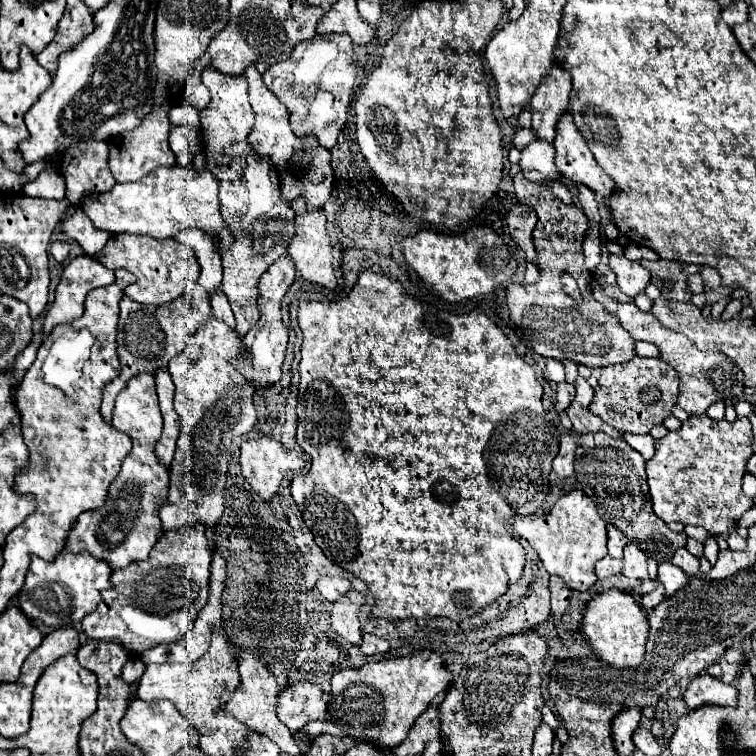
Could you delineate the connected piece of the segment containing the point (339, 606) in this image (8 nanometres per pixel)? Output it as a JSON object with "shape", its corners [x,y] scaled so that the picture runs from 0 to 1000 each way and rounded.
{"shape":[[[464,780],[459,788],[454,788],[448,796],[440,799],[438,817],[440,817],[440,833],[448,836],[459,847],[478,849],[478,831],[475,831],[475,807],[485,796],[485,791],[470,780]]]}

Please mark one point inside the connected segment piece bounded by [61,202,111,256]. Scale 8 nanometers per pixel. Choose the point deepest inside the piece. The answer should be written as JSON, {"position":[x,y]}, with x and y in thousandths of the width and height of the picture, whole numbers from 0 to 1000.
{"position":[104,302]}

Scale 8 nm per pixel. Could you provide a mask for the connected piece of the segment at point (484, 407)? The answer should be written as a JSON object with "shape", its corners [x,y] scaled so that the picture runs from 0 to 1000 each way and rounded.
{"shape":[[[483,357],[475,362],[470,381],[451,397],[438,399],[398,399],[396,402],[396,434],[401,437],[398,458],[398,508],[396,508],[396,563],[393,587],[411,603],[411,622],[406,630],[385,635],[385,653],[403,688],[409,683],[433,683],[438,688],[411,688],[411,704],[425,728],[448,746],[454,754],[480,767],[496,788],[496,817],[536,820],[586,815],[610,823],[636,804],[655,796],[671,778],[692,762],[694,728],[671,704],[668,690],[679,683],[679,669],[710,669],[708,661],[721,664],[726,653],[729,611],[739,595],[739,569],[716,537],[718,511],[710,505],[705,487],[681,466],[676,450],[665,437],[636,410],[620,415],[597,415],[586,402],[567,402],[557,394],[538,389],[530,373]]]}

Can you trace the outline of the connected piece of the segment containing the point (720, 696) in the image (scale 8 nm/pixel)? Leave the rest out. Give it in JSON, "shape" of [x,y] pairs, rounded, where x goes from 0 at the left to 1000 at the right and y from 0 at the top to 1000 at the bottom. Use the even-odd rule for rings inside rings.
{"shape":[[[927,892],[911,902],[903,926],[914,939],[935,931],[975,934],[975,910],[956,905],[951,897],[943,897],[938,892]]]}

